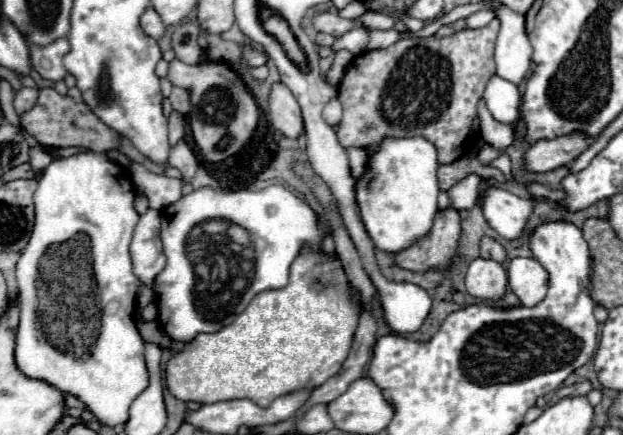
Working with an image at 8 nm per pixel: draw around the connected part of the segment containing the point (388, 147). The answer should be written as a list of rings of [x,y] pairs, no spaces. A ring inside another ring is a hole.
[[[387,137],[379,149],[371,153],[367,171],[357,181],[355,191],[363,225],[381,251],[397,253],[431,229],[439,209],[435,203],[437,167],[437,151],[423,137]]]

